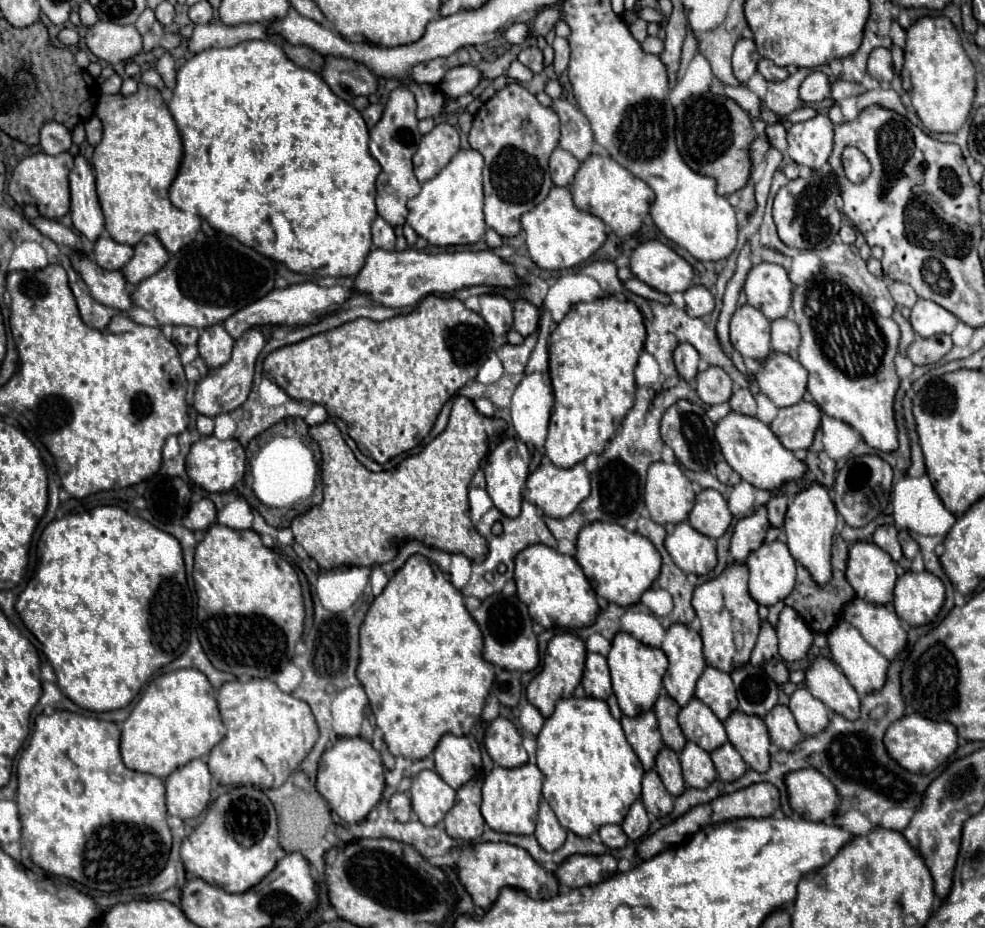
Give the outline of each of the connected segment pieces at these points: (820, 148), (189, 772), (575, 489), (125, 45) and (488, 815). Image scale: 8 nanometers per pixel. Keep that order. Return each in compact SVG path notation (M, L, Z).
M817 114L811 120L793 124L787 132L787 142L787 154L799 166L819 170L827 164L833 150L833 124L829 116Z
M191 760L177 768L167 776L165 786L171 816L197 818L211 800L211 774L205 760Z
M543 462L533 474L529 474L523 490L523 498L533 506L537 506L545 516L565 518L589 496L589 492L591 492L589 472L585 470L583 464L575 464L571 468L557 468L551 462Z
M97 22L87 28L85 44L97 58L117 64L141 52L141 34L135 26Z
M527 762L517 768L495 766L483 784L483 804L481 814L489 828L507 834L533 834L533 826L537 822L537 806L541 798L541 784L545 776L539 766Z

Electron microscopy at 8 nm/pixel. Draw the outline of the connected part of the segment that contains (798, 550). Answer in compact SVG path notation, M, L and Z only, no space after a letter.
M813 482L809 488L801 490L791 502L785 512L785 536L787 536L787 546L793 558L803 564L811 574L815 582L829 582L831 566L829 566L829 554L831 554L831 540L835 534L835 524L837 524L837 510L835 504L829 496L829 490Z

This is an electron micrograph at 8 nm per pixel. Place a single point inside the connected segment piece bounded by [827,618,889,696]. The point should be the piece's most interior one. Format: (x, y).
(864, 667)

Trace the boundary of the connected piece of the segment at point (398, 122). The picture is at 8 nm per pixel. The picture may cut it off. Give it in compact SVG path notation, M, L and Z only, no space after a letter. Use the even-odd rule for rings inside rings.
M397 86L385 104L381 120L369 130L371 134L371 154L381 164L381 174L377 178L377 212L391 226L403 226L407 216L407 202L419 194L421 184L413 174L413 154L417 150L417 142L421 140L421 132L417 130L415 116L415 98L413 92L405 86Z

